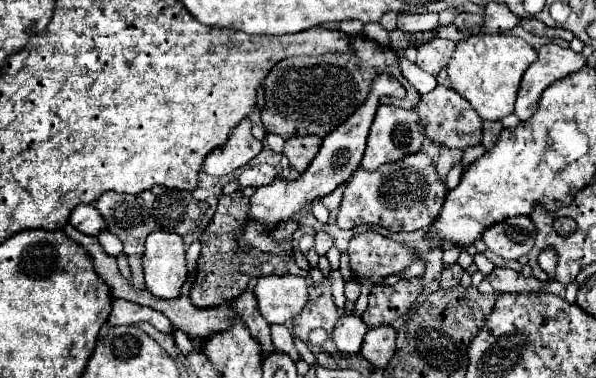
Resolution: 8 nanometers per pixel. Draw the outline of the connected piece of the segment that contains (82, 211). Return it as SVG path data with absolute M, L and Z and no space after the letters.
M94 205L74 207L72 215L70 215L70 225L76 227L80 233L86 233L92 237L96 237L98 233L102 233L106 229L106 221L102 219L102 215L98 213L98 209Z

